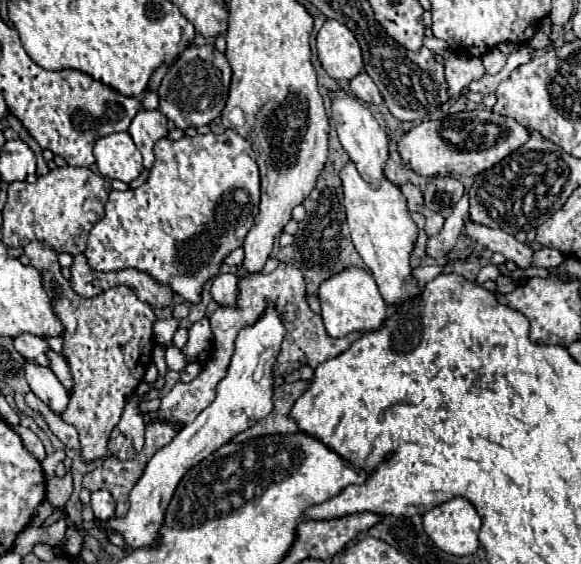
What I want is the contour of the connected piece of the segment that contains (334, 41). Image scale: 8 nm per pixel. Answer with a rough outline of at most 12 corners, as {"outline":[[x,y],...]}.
{"outline":[[327,19],[317,57],[335,81],[363,71],[355,35]]}

